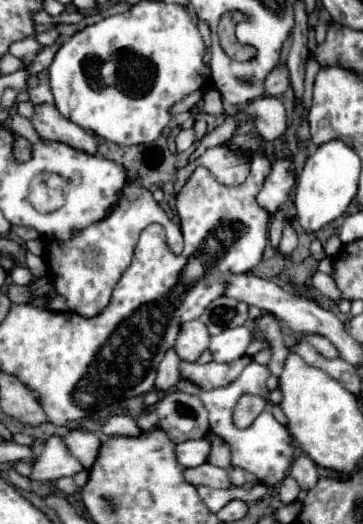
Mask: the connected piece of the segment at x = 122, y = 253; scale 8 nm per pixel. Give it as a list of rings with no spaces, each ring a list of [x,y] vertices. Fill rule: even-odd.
[[[127,182],[119,202],[101,222],[89,226],[71,242],[51,242],[49,244],[47,262],[51,268],[53,286],[67,300],[67,306],[71,312],[83,318],[93,318],[103,312],[103,308],[107,306],[111,298],[115,284],[119,282],[123,272],[131,266],[133,250],[135,250],[141,230],[153,222],[165,228],[169,250],[173,254],[179,254],[183,250],[183,236],[181,236],[179,224],[167,218],[167,214],[153,200],[147,188],[143,188],[139,182]]]

